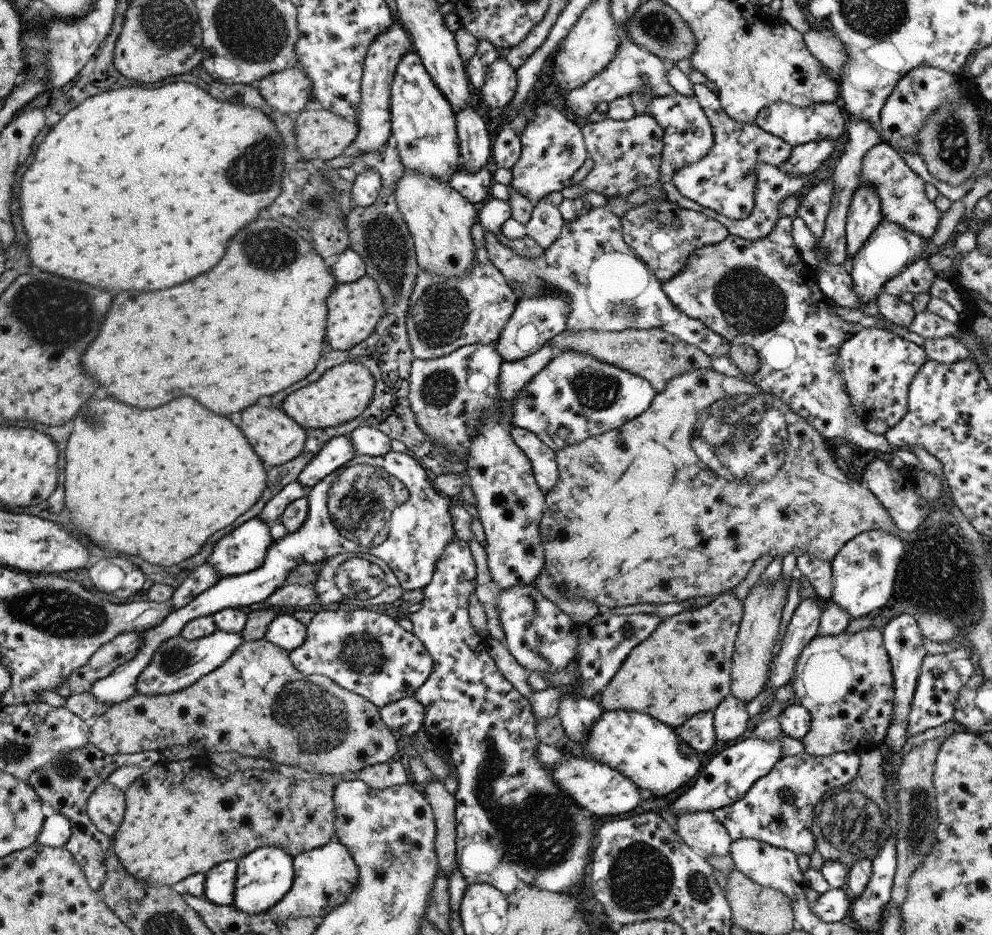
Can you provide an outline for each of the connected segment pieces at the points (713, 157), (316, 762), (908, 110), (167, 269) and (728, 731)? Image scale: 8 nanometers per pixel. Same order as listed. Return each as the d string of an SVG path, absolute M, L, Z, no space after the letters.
M693 84L695 97L705 109L713 125L716 141L710 152L698 162L678 169L673 174L674 186L680 194L729 219L745 219L756 206L757 178L755 166L764 163L774 168L786 162L791 155L789 143L764 131L754 123L741 123L730 118L721 101L706 85Z
M265 638L260 639L257 641L245 641L238 650L233 654L232 657L229 658L228 661L225 662L224 665L220 665L216 670L213 670L212 673L205 674L204 677L201 678L200 681L196 681L192 686L189 686L188 688L185 688L183 691L178 691L175 693L165 694L165 695L132 695L129 699L126 699L125 701L119 702L118 704L112 705L108 707L107 711L102 714L101 716L98 716L95 718L94 725L92 727L91 731L88 731L87 734L87 741L92 742L94 746L97 746L102 752L105 752L109 755L131 755L134 753L141 753L144 751L159 751L162 754L165 754L166 752L169 752L170 748L183 748L184 746L190 746L191 744L194 745L194 747L198 746L199 748L204 748L207 750L207 752L236 752L238 751L240 754L248 754L248 756L258 756L258 758L264 758L267 760L271 760L272 763L276 764L286 764L286 765L292 765L292 766L299 766L303 769L306 769L308 772L318 772L321 775L347 775L348 773L358 773L362 769L365 769L367 766L375 765L376 763L383 763L389 760L392 760L392 756L398 752L398 740L396 740L396 736L388 730L388 727L385 725L384 720L382 720L380 715L380 709L374 704L369 701L369 699L364 698L362 695L356 694L354 691L346 690L345 688L341 687L337 682L334 682L333 679L328 678L324 675L305 675L301 671L297 669L293 665L293 662L290 658L290 652L287 650L284 650L282 647L276 646L274 643L271 643L270 641L267 641Z
M921 66L920 68L909 70L902 77L894 90L888 95L880 113L881 134L884 142L888 142L892 148L898 152L917 152L917 142L919 141L919 130L925 125L925 120L940 105L950 101L953 105L961 105L966 94L963 89L976 99L974 92L970 92L968 86L961 76L950 74L938 67Z
M170 82L158 88L144 88L136 84L110 89L81 102L50 129L20 182L20 212L28 234L30 260L34 266L50 274L102 286L104 290L114 290L114 294L122 290L164 290L212 270L222 260L228 240L256 220L260 210L272 205L281 194L285 172L285 133L278 130L268 112L241 105L232 97L216 100L204 89L187 82Z
M732 693L714 709L713 727L717 740L734 742L746 732L750 719L747 704L736 698Z

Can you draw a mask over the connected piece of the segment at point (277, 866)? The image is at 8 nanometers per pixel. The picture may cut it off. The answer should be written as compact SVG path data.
M262 847L242 857L238 861L236 894L232 906L247 915L268 914L293 884L294 860L282 847Z

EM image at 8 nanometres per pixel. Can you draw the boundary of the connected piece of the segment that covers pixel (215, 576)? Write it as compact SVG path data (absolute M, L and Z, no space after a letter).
M207 562L196 567L175 589L169 602L174 610L186 606L195 596L208 590L222 576Z

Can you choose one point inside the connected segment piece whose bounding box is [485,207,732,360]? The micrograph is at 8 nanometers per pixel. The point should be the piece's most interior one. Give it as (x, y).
(610, 288)

